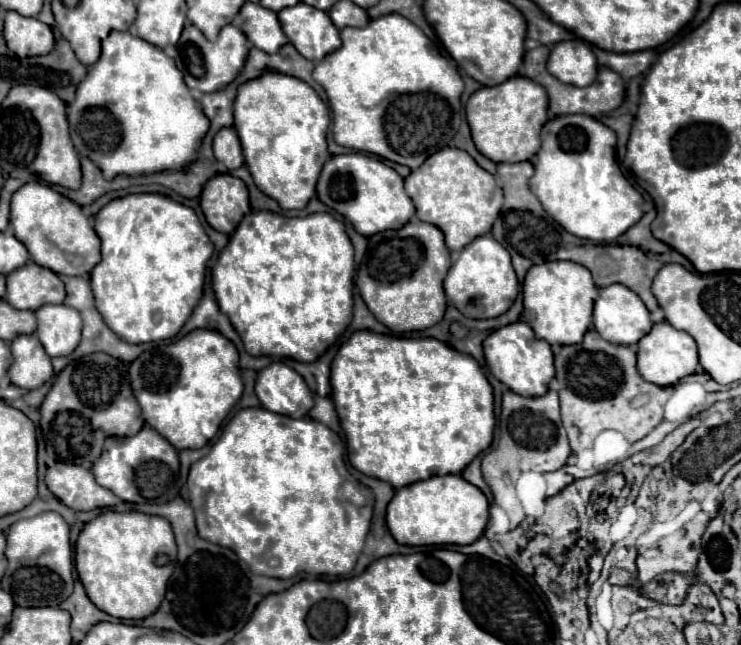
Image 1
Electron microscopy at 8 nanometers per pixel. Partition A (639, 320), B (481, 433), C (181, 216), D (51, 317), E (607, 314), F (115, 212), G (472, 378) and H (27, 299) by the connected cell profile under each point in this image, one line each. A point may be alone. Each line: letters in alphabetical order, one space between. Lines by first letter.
A E
B G
C F
D
H

